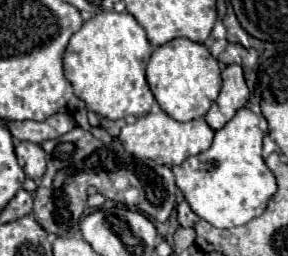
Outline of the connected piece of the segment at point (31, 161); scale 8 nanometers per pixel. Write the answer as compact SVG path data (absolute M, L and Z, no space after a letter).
M20 142L16 146L16 156L18 156L18 164L22 166L22 170L26 172L28 178L38 182L44 176L44 172L46 172L46 154L40 148L40 144Z

